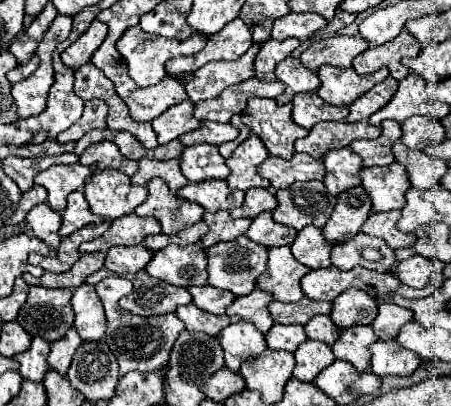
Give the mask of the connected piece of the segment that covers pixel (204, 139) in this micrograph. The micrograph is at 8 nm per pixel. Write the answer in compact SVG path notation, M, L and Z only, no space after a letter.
M203 121L199 129L185 133L179 137L179 141L189 147L197 143L209 143L209 145L221 145L225 141L233 141L239 135L239 131L231 123L215 123L215 121Z

